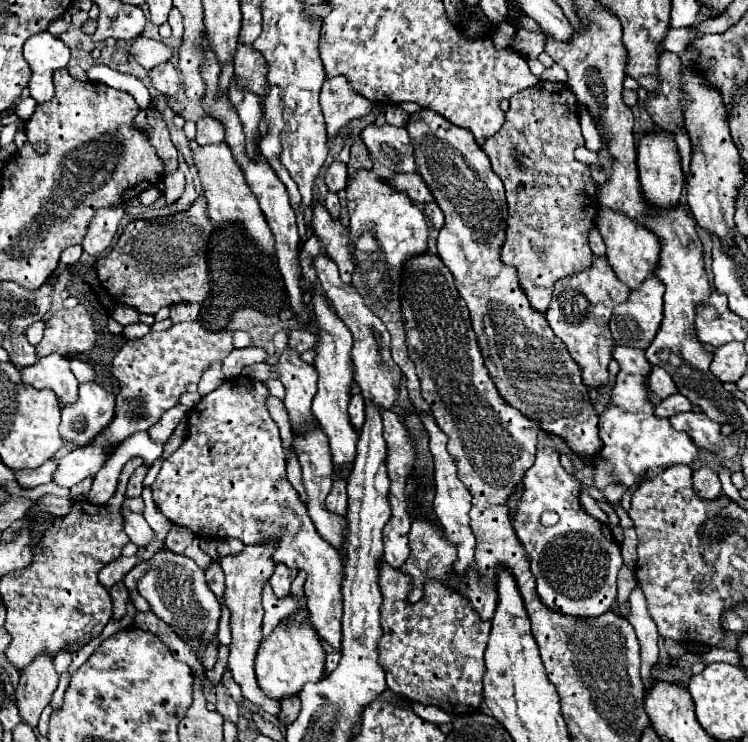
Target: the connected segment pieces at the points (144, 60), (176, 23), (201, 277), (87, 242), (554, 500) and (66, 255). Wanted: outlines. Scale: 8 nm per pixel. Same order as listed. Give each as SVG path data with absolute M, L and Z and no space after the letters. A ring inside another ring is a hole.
M135 38L129 42L129 54L145 68L145 70L151 70L153 66L161 64L161 62L167 62L171 56L173 56L173 50L167 46L167 44L161 44L157 40L151 40L151 38Z
M173 6L171 8L171 14L169 14L169 20L167 20L169 24L171 24L171 28L173 28L173 38L181 38L183 36L183 16L181 16L181 12Z
M199 196L183 212L153 220L133 220L113 250L95 264L99 280L115 302L133 306L143 314L157 314L161 306L177 302L201 304L209 296L207 246L213 230L205 196Z
M109 206L109 208L97 210L97 216L93 216L93 220L89 224L87 236L81 242L81 246L85 248L87 254L99 256L111 246L123 214L125 214L125 210L121 206Z
M539 448L535 464L525 472L523 480L525 480L525 492L517 506L513 526L515 526L517 538L521 540L521 544L525 546L525 552L529 556L531 572L537 580L537 594L539 594L541 602L549 610L561 612L561 614L573 616L573 618L577 618L577 616L589 618L589 616L605 614L607 610L611 610L611 606L617 598L617 572L623 566L619 542L613 538L609 526L601 524L597 518L593 518L591 514L587 514L581 508L579 482L563 470L557 450ZM545 510L555 510L559 514L559 522L551 528L541 524L541 512L545 512Z
M79 244L69 246L69 248L63 250L63 254L61 254L61 262L63 262L63 264L75 264L75 262L81 258L81 254L83 254L83 248L81 248Z

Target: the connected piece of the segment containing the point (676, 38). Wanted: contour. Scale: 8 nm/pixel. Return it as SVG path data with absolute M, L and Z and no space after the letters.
M679 28L679 30L669 30L669 34L665 36L667 40L663 42L665 50L669 48L671 52L683 52L685 44L689 44L689 30L687 28Z

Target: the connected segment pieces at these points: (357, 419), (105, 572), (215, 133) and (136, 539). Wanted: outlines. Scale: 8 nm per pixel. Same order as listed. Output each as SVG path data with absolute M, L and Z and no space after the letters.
M353 394L351 396L351 402L349 402L349 418L353 422L355 428L361 428L363 426L363 420L365 420L365 400L361 394Z
M121 556L121 558L113 560L111 564L107 564L107 566L99 572L99 582L109 590L109 588L113 588L117 582L121 582L121 580L125 578L125 574L127 574L135 564L137 564L137 558L135 558L135 556L131 556L131 558Z
M201 117L197 122L197 142L201 146L205 144L213 144L213 142L221 142L225 136L223 124L219 120L213 120L212 117Z
M125 508L121 510L121 514L125 518L125 532L131 538L131 542L137 544L139 548L147 548L155 540L155 530L145 522L141 514L133 514Z

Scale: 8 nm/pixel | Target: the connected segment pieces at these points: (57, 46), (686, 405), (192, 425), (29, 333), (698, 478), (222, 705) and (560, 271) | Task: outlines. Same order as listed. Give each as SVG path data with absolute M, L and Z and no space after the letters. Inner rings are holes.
M41 32L41 34L31 36L25 42L23 56L29 62L31 72L33 72L31 82L29 82L31 96L39 104L49 102L55 92L53 72L59 68L65 68L71 60L69 46L61 38L55 38L49 32Z
M675 392L673 396L667 396L665 400L659 400L653 406L653 412L659 418L669 418L669 416L673 416L677 412L689 412L689 410L693 410L693 404L679 392Z
M237 376L225 380L217 390L203 396L201 402L189 412L189 434L185 442L165 458L157 480L153 482L153 500L161 506L161 512L175 524L187 526L199 538L239 538L243 544L265 544L265 540L277 540L273 560L285 562L293 570L305 570L307 580L303 584L311 622L319 636L331 646L341 648L341 580L343 558L315 530L299 492L287 480L287 462L279 438L279 427L271 418L266 399L270 393L264 382Z
M43 322L31 324L31 326L26 329L25 333L28 341L36 346L41 341L41 336L43 336Z
M703 466L693 472L693 488L701 498L717 498L721 494L719 474L711 466Z
M217 684L217 712L223 716L223 718L227 718L227 720L231 720L233 724L237 724L237 720L239 720L239 708L237 708L237 704L229 698L229 694L225 692L225 688L221 686L221 684Z
M539 82L533 88L517 92L511 100L509 110L505 112L505 124L499 132L489 136L483 144L487 152L493 172L503 180L507 192L507 232L505 244L501 248L501 262L513 266L519 276L519 284L529 298L531 308L545 314L549 308L549 300L553 294L553 284L563 280L565 276L573 276L583 272L593 262L593 252L589 248L589 228L597 226L597 212L601 204L597 204L597 184L591 178L591 170L587 164L575 160L573 152L579 146L585 146L579 124L579 104L573 96L571 88L563 82ZM513 154L523 158L523 164L533 164L533 170L513 170Z

